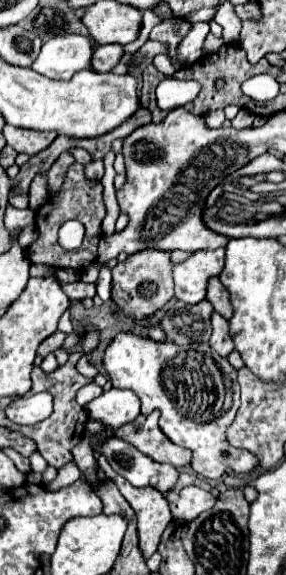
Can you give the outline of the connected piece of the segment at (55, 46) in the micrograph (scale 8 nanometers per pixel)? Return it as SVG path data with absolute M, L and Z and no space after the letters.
M81 34L53 36L43 44L31 68L53 80L69 80L75 72L91 66L93 52L95 42L89 36Z

